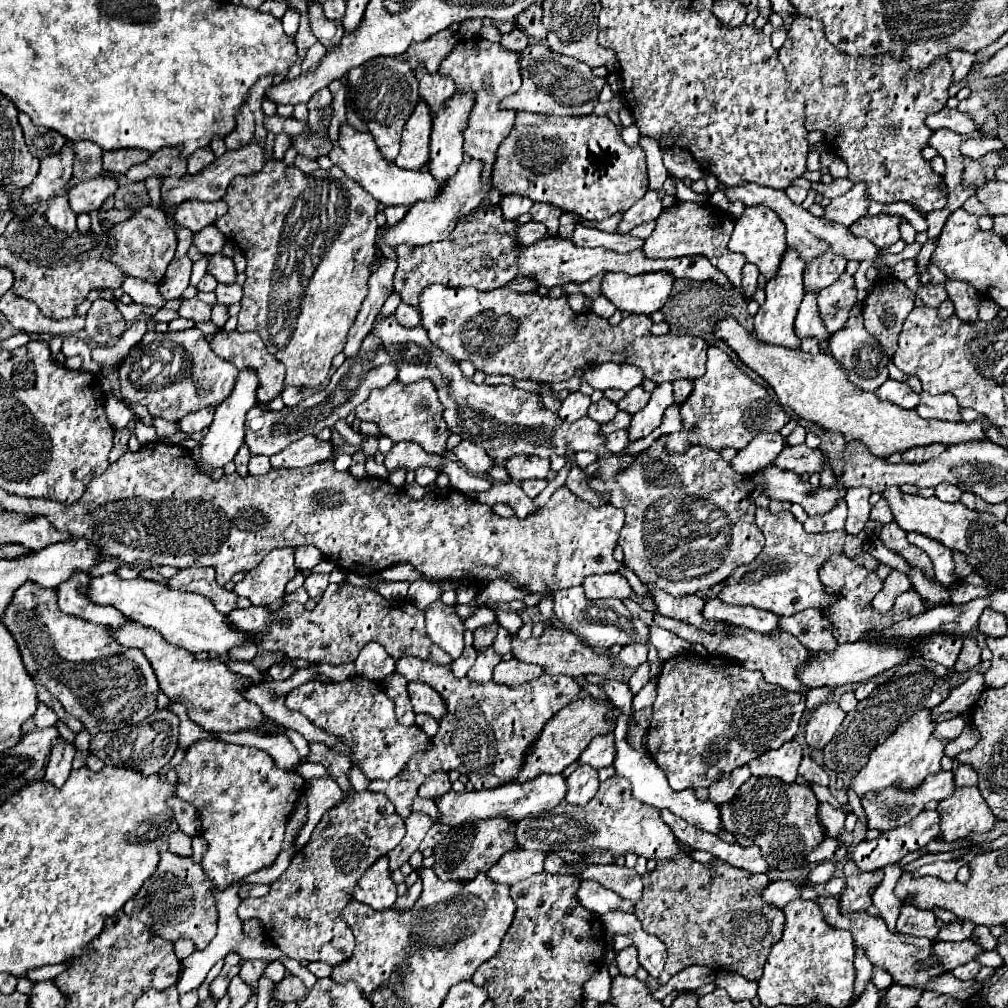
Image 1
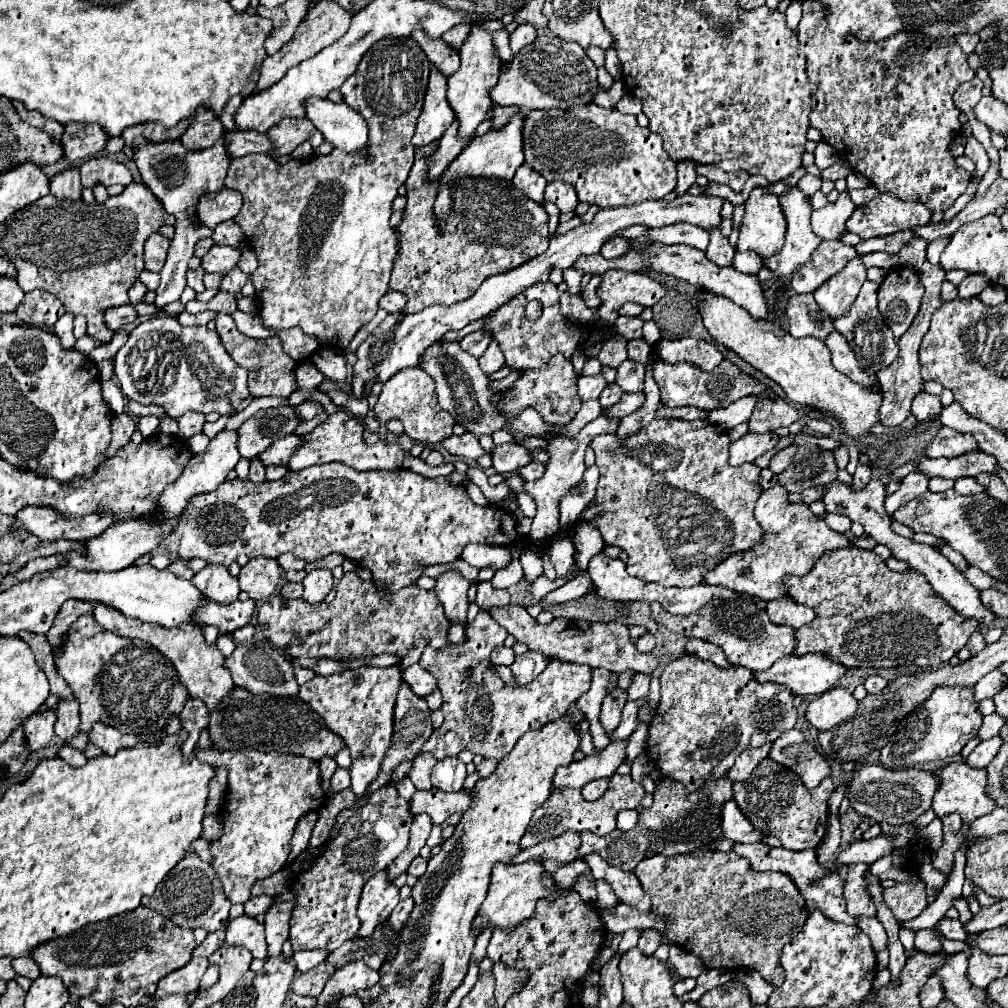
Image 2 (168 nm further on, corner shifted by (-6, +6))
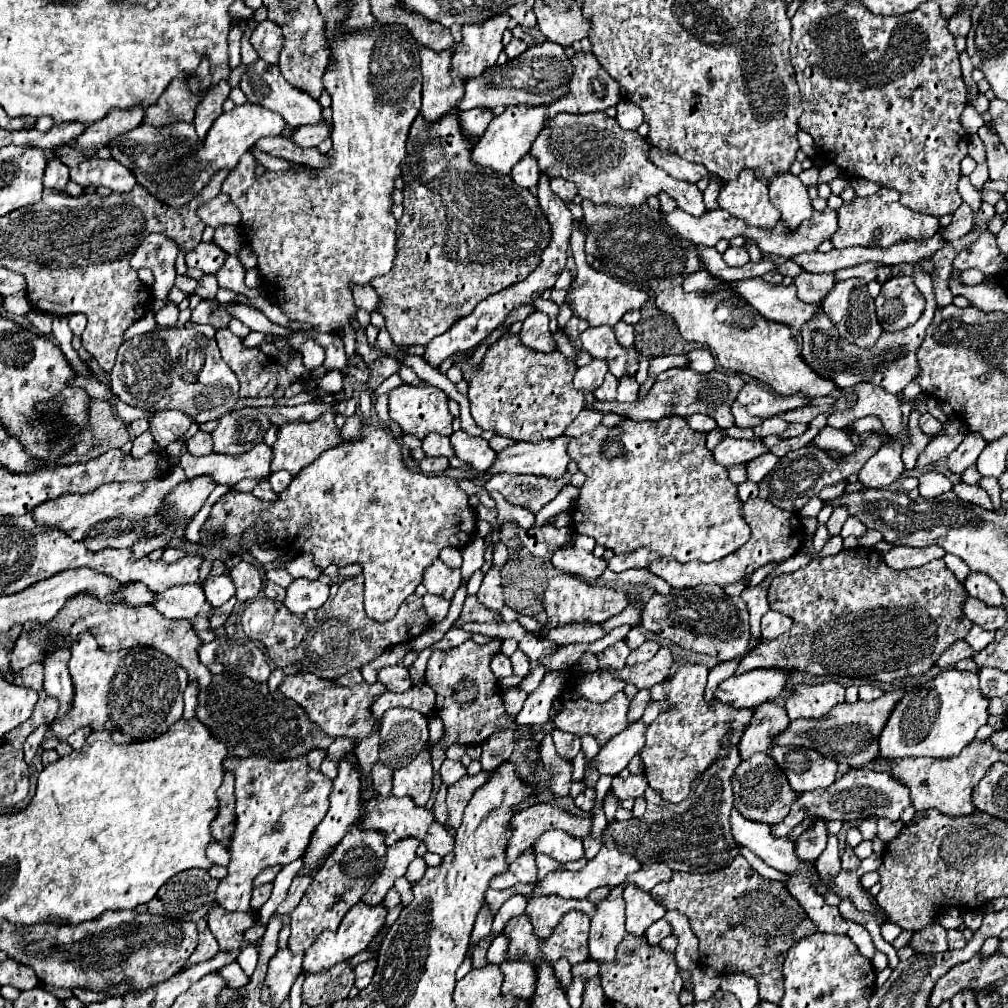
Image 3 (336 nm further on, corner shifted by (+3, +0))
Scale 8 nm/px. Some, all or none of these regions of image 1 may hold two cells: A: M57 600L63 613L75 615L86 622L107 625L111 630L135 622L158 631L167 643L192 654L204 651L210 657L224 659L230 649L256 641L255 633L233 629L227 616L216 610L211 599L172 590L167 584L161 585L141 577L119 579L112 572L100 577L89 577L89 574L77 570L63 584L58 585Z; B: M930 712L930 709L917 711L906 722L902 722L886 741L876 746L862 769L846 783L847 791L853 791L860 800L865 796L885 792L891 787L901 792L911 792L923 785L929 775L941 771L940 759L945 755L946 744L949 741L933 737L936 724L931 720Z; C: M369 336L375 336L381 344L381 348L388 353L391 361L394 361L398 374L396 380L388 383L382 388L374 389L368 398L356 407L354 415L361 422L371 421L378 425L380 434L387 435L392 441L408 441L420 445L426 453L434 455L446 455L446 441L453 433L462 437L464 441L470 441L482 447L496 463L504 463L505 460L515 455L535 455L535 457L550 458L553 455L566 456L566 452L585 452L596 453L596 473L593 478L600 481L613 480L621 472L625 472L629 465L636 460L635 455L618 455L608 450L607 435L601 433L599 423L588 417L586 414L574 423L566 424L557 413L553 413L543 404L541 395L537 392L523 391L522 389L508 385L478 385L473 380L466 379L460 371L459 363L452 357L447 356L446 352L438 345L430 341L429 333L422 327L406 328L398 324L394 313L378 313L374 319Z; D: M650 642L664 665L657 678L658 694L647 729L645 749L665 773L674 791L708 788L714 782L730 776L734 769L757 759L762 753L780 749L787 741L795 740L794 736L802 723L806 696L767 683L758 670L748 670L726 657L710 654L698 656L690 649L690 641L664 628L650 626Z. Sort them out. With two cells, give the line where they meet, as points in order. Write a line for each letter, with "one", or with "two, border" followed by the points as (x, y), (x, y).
A: two, border (90, 577), (89, 583), (86, 586), (89, 598), (100, 604), (114, 606), (133, 621)
B: one
C: two, border (396, 380), (409, 383), (423, 377), (428, 378), (436, 389), (443, 420), (452, 433)
D: two, border (691, 650), (681, 652), (663, 662)

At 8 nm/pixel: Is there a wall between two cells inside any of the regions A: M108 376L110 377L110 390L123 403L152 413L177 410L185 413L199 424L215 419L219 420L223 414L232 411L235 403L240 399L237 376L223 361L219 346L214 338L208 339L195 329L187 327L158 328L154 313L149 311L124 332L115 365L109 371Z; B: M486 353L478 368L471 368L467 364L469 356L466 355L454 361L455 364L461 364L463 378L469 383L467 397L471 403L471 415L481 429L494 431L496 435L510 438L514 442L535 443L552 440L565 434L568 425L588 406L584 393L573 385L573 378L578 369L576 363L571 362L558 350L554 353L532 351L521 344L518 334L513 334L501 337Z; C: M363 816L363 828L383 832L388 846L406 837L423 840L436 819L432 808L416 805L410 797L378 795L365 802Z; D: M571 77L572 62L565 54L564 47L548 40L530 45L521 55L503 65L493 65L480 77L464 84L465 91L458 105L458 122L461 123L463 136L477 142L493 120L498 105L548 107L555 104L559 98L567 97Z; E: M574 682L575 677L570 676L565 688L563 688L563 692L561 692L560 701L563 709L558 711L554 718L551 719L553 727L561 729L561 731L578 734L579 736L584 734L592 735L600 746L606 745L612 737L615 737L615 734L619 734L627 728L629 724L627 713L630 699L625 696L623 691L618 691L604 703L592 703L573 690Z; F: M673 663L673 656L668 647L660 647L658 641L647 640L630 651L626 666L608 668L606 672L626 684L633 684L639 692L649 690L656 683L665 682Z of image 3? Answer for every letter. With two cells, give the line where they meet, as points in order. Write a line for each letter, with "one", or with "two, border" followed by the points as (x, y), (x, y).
A: two, border (158, 328), (142, 332), (122, 342)
B: one
C: one
D: two, border (458, 110), (481, 107), (489, 108), (493, 111)
E: one
F: two, border (660, 647), (648, 660), (626, 666)

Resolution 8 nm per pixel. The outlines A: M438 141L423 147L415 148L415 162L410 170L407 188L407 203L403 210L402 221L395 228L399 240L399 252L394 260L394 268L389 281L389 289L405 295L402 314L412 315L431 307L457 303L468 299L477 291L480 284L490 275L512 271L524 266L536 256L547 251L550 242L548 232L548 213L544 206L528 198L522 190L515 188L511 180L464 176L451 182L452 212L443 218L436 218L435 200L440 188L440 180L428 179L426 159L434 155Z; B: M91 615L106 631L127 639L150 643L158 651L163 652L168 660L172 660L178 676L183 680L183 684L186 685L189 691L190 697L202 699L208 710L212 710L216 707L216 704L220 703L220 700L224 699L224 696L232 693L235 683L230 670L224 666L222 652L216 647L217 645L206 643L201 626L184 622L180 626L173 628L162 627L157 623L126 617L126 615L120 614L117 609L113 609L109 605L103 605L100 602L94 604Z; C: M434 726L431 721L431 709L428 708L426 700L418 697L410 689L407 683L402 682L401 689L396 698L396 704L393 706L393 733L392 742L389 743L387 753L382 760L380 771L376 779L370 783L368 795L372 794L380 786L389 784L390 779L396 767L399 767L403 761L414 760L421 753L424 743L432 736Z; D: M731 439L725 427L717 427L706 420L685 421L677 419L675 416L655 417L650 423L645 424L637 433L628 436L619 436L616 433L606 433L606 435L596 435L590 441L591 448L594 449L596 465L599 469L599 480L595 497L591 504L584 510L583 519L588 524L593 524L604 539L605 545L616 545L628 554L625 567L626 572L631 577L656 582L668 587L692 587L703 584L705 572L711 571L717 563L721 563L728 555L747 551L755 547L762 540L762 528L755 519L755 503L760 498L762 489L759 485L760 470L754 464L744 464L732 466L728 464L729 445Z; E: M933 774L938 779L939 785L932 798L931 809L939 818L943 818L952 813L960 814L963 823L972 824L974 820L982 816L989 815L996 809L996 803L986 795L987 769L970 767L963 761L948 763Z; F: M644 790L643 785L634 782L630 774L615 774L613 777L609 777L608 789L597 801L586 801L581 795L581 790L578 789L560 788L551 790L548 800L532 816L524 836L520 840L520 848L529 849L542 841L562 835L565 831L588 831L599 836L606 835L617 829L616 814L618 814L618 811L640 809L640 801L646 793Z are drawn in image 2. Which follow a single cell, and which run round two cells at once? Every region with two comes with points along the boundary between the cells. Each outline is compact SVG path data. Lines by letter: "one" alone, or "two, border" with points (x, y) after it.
A: one
B: one
C: one
D: one
E: one
F: one

